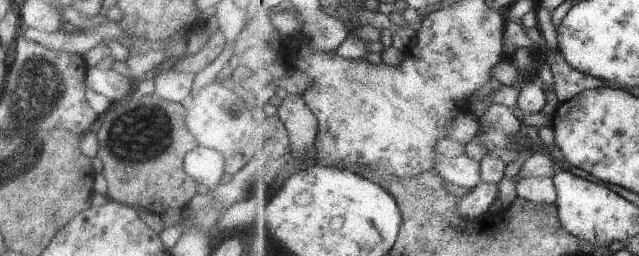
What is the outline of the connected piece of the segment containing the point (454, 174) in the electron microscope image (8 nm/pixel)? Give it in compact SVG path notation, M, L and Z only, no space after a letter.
M465 154L457 158L439 157L435 161L434 170L439 171L449 183L461 185L467 189L473 189L483 182L481 160L477 161L477 159Z

